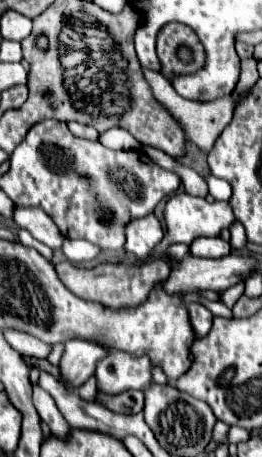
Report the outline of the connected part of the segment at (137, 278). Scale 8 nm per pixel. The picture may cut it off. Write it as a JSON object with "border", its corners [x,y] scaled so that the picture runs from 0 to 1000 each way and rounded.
{"border":[[[240,571],[225,580],[210,580],[225,611],[240,615],[240,624],[279,637],[286,646],[340,654],[340,659],[370,659],[393,667],[424,667],[424,672],[469,672],[469,667],[531,667],[538,659],[553,659],[553,650],[569,646],[569,632],[592,615],[622,615],[637,606],[645,580],[630,571],[584,571],[584,575],[553,575],[538,584],[515,580],[370,580],[355,589],[309,589],[271,580],[263,571]]]}

